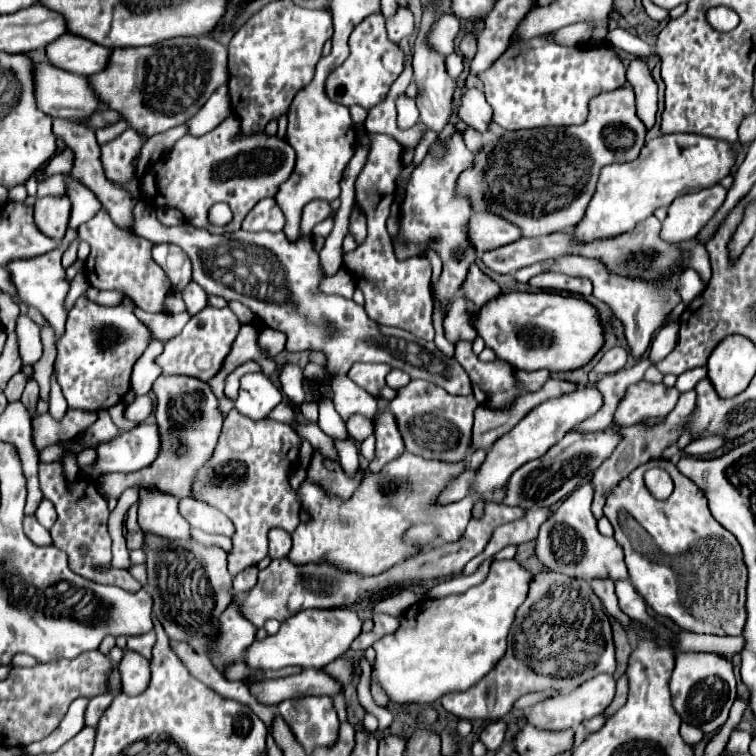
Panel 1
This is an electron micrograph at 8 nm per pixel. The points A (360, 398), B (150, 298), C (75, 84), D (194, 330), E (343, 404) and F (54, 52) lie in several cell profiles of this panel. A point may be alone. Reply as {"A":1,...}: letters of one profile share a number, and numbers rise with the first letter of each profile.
{"A":1,"B":2,"C":3,"D":4,"E":1,"F":5}

